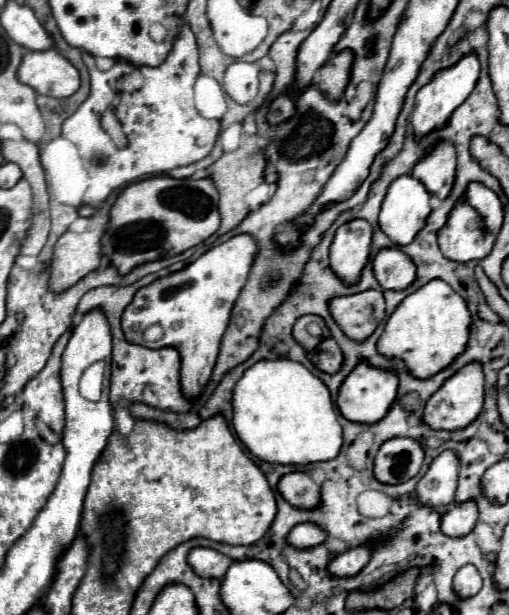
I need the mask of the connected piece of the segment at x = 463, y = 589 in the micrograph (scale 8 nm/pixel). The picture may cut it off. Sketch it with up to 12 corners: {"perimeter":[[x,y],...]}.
{"perimeter":[[464,565],[454,575],[454,595],[468,599],[482,587],[474,565]]}

